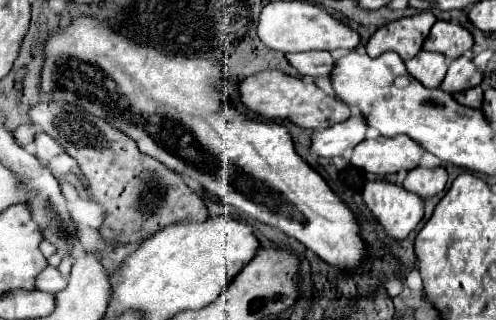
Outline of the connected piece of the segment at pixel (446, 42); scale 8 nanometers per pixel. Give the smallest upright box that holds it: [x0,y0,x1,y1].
[423,20,473,60]

